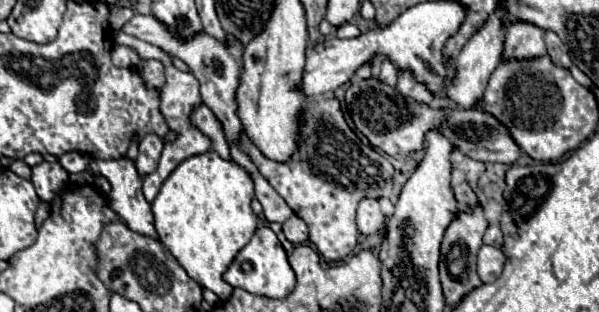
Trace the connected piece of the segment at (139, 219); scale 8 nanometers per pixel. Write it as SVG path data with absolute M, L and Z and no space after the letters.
M119 157L119 159L109 159L109 161L103 161L103 159L93 159L91 165L89 165L89 171L91 173L97 173L97 175L103 175L113 191L109 195L109 207L137 233L141 235L149 235L153 239L157 239L157 231L155 231L155 225L153 225L153 213L151 213L151 205L149 201L143 197L141 193L141 177L135 169L135 163L129 159L129 157Z

